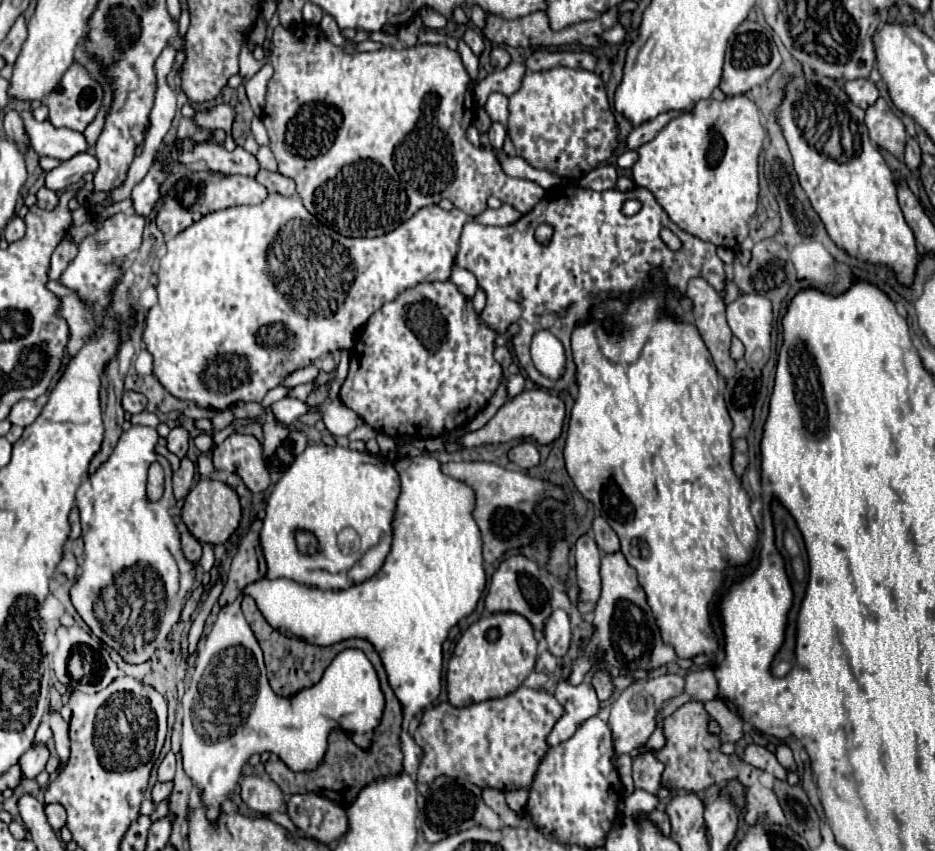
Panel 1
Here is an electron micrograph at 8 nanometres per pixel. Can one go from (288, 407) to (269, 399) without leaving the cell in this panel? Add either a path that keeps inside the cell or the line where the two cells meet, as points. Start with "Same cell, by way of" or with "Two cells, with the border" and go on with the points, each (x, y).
Two cells, with the border (272, 407), (272, 404), (274, 404), (274, 402), (279, 402), (280, 400), (282, 400), (282, 398), (285, 398), (288, 395)

